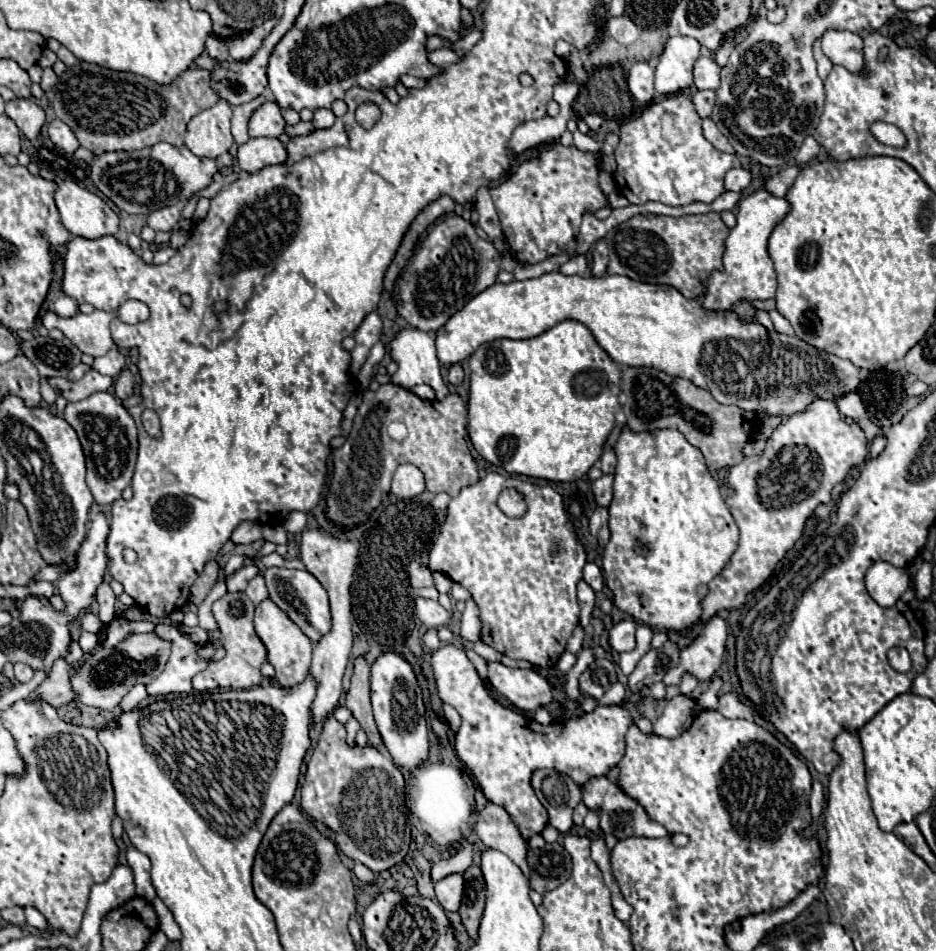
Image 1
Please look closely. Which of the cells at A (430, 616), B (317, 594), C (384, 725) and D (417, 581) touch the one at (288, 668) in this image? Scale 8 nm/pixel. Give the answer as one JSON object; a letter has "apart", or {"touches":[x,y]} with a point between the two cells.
{"A":"apart","B":{"touches":[292,620]},"C":"apart","D":"apart"}

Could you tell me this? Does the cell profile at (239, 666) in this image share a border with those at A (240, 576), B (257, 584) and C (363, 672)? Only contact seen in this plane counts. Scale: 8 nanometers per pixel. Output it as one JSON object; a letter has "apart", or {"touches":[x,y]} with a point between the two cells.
{"A":{"touches":[235,592]},"B":{"touches":[249,598]},"C":"apart"}

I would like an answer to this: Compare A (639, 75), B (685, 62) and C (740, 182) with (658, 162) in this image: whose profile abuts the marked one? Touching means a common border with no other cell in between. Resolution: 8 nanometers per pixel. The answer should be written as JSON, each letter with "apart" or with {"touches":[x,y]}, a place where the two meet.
{"A":{"touches":[649,103]},"B":{"touches":[670,94]},"C":{"touches":[726,172]}}

